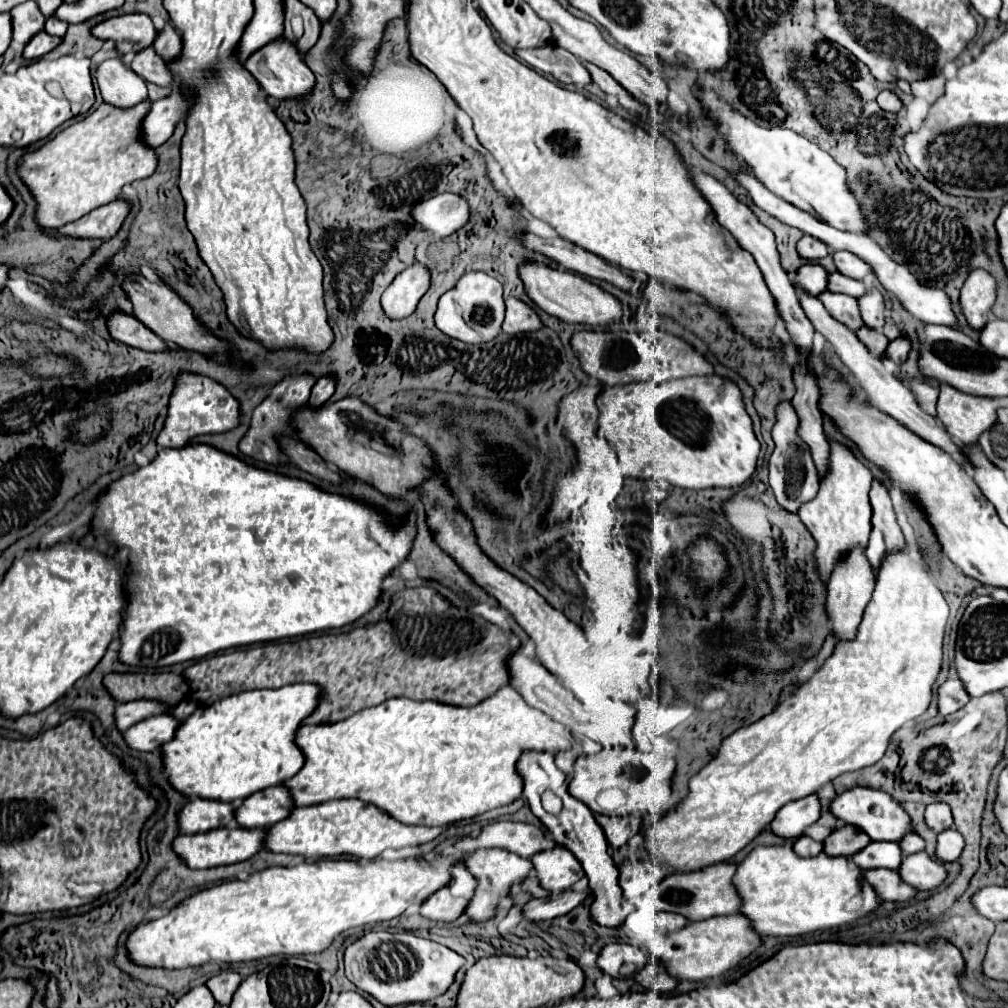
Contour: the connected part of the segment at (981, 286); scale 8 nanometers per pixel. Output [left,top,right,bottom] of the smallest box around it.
[961,270,995,330]

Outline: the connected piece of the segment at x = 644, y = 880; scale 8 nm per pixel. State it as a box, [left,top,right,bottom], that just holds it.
[619,860,655,898]

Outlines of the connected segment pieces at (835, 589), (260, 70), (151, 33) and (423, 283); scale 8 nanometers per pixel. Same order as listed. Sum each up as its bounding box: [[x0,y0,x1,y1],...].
[[825,548,875,640],[245,36,315,100],[91,14,157,60],[381,262,431,318]]

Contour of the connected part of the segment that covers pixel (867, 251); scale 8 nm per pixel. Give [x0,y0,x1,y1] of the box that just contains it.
[733,170,955,328]

